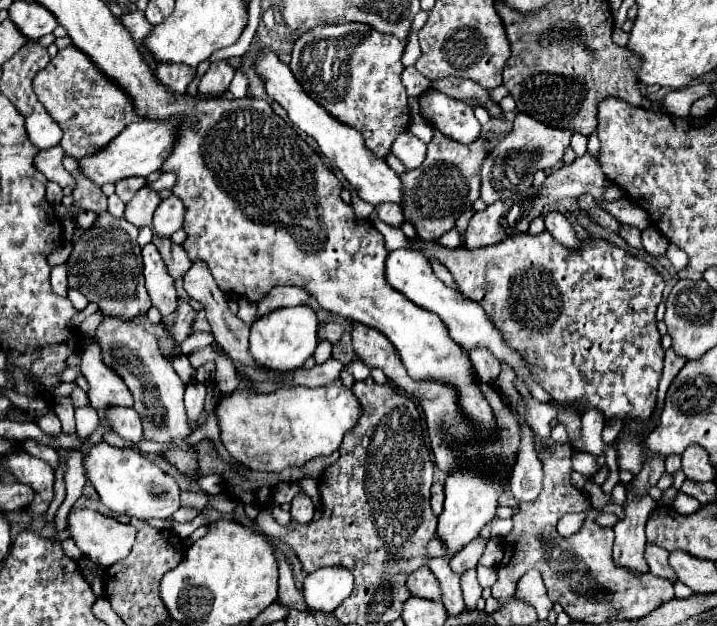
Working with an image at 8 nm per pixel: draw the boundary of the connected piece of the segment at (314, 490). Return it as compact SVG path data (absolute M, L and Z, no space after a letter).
M305 478L305 480L299 482L299 486L303 486L303 492L312 499L315 508L320 509L322 502L317 482L311 480L311 478Z

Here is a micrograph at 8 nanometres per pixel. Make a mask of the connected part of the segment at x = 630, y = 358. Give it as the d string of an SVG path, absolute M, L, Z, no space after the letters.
M549 232L537 236L517 234L501 244L477 250L449 250L435 242L423 242L423 246L425 254L437 256L449 268L461 294L483 306L487 318L501 330L509 346L525 354L537 374L537 382L555 402L579 404L585 410L595 408L605 420L645 422L651 418L665 358L655 320L665 282L645 260L597 238L583 242L579 250L567 250Z

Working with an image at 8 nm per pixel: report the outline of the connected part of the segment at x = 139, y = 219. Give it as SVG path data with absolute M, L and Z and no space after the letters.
M141 188L133 196L133 200L127 204L127 208L125 208L125 220L131 222L137 228L151 226L151 218L153 218L153 212L155 212L159 202L161 202L161 198L159 198L157 192L149 190L149 188Z

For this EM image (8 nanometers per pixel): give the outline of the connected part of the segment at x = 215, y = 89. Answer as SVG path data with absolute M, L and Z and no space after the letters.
M219 60L219 62L213 62L209 66L209 70L201 76L199 80L199 94L205 94L205 96L223 96L231 84L235 76L235 70L227 64L227 60Z

